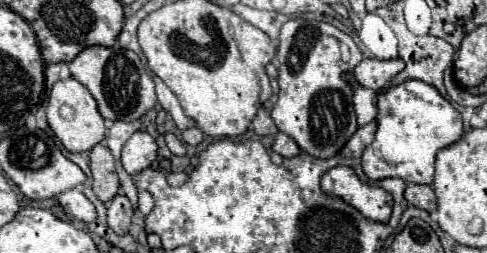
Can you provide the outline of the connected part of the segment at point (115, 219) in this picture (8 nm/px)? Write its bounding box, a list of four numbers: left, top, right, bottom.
[106,194,134,236]

